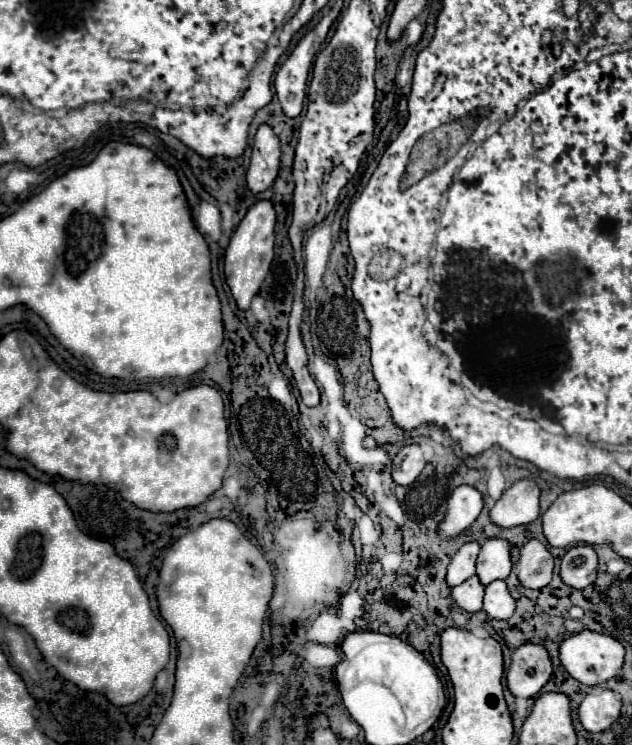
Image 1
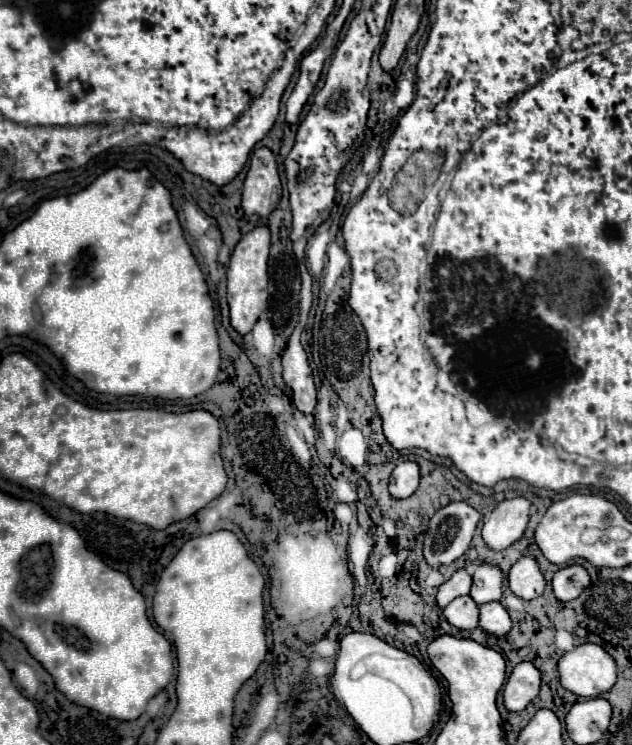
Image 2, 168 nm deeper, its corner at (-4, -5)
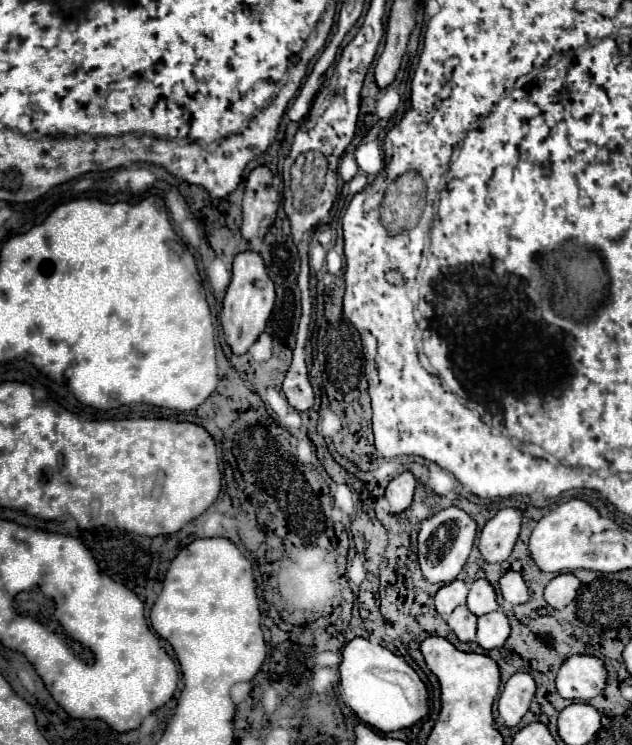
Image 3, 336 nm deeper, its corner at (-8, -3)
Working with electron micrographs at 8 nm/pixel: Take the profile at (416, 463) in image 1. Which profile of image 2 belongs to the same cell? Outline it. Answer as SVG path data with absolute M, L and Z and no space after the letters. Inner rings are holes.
M400 462L392 476L390 476L390 486L388 486L388 492L402 500L402 498L408 498L416 492L418 488L418 482L420 482L420 468L416 462Z

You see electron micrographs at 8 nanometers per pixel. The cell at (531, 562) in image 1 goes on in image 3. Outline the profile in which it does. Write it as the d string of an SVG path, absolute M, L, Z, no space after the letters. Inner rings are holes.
M514 570L506 572L500 578L500 590L502 590L502 598L510 604L524 604L530 600L530 590L522 572L514 572Z

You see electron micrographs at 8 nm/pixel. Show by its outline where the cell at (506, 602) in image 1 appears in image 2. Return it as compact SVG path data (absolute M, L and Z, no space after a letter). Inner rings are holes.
M490 602L490 604L482 604L480 606L478 628L482 632L486 632L486 634L504 636L504 634L510 632L512 622L510 622L510 616L508 616L506 608L500 602Z

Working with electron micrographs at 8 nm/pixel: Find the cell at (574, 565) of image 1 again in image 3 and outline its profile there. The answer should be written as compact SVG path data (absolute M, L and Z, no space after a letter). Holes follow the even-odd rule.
M572 572L558 574L558 576L552 578L550 584L546 586L544 598L546 598L546 602L548 602L552 608L560 610L560 608L568 606L568 604L574 600L574 596L578 594L578 588L580 588L580 580L576 578L576 574L572 574Z

